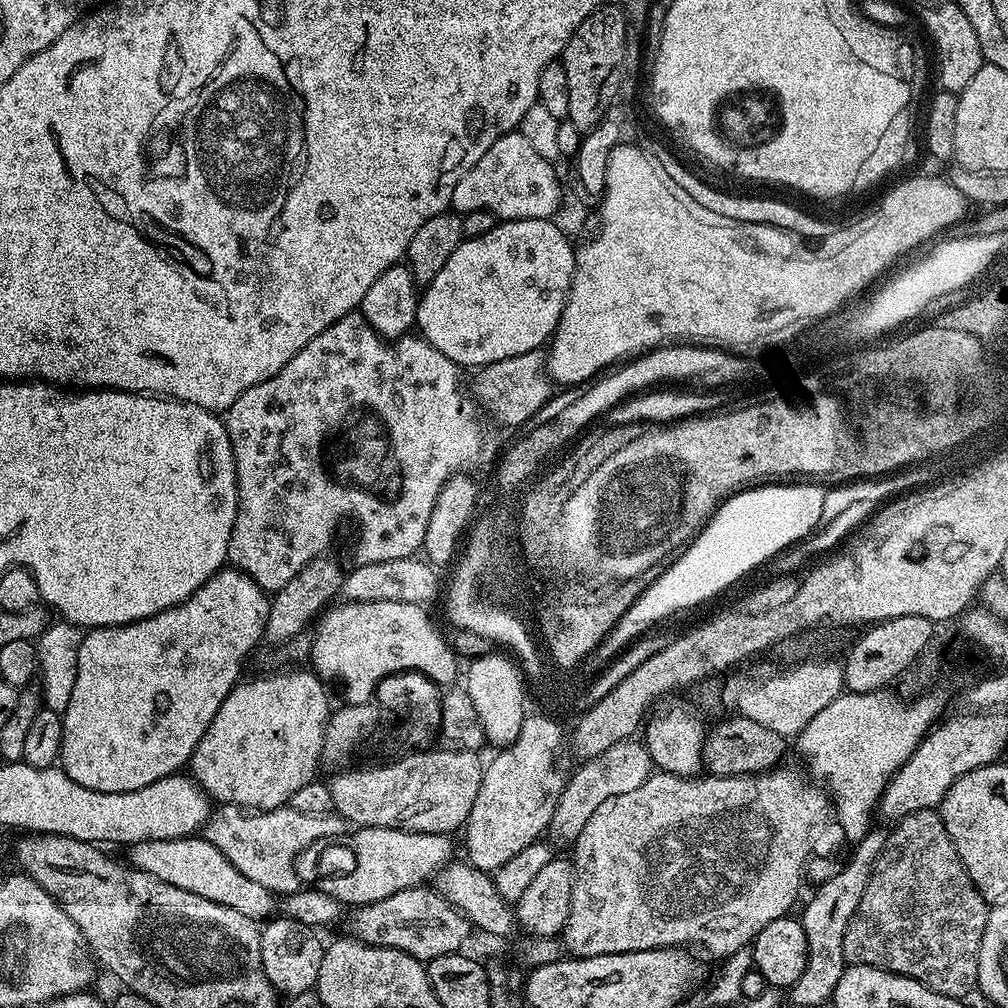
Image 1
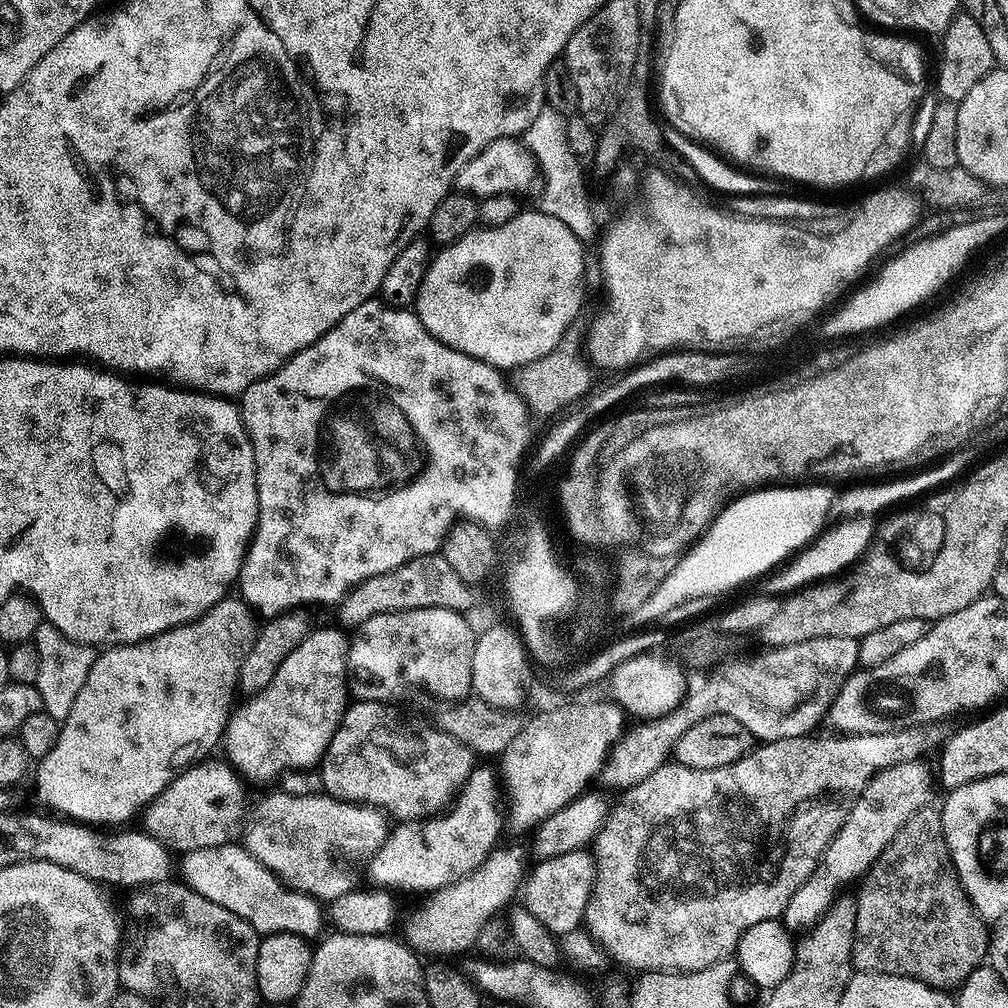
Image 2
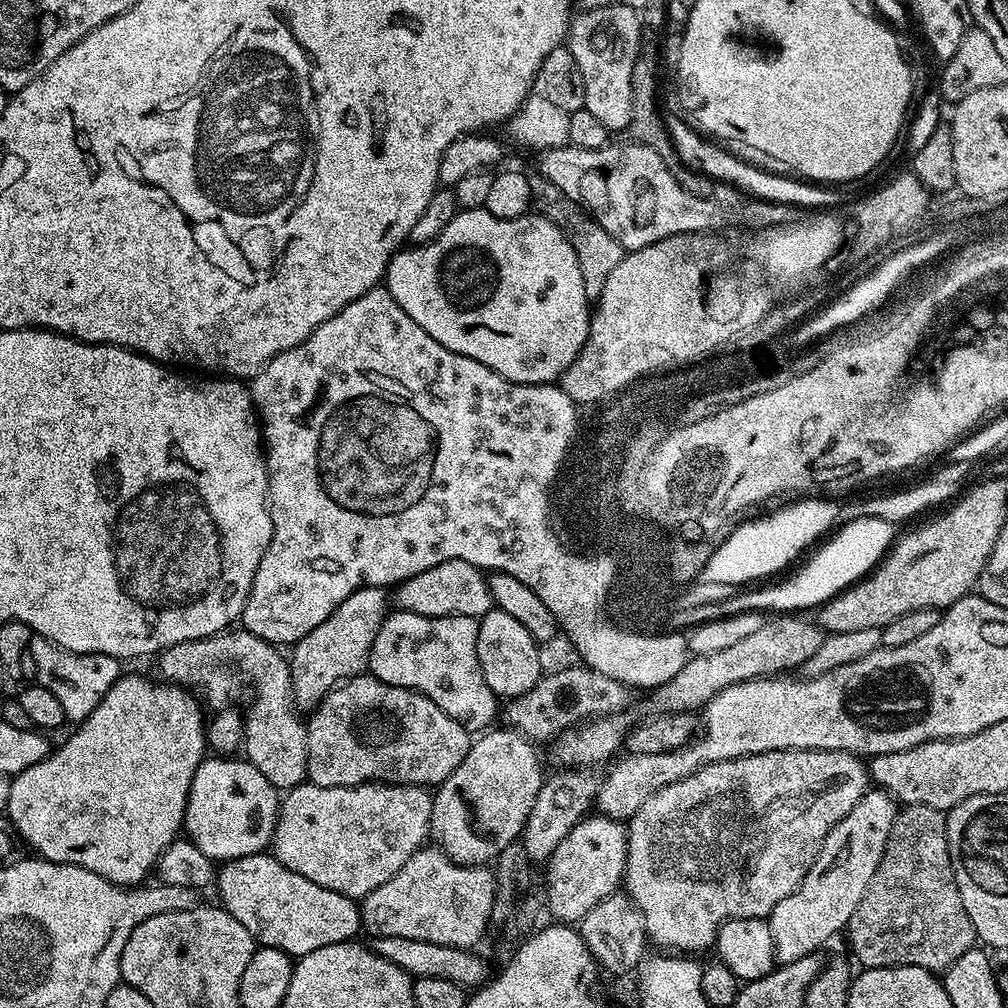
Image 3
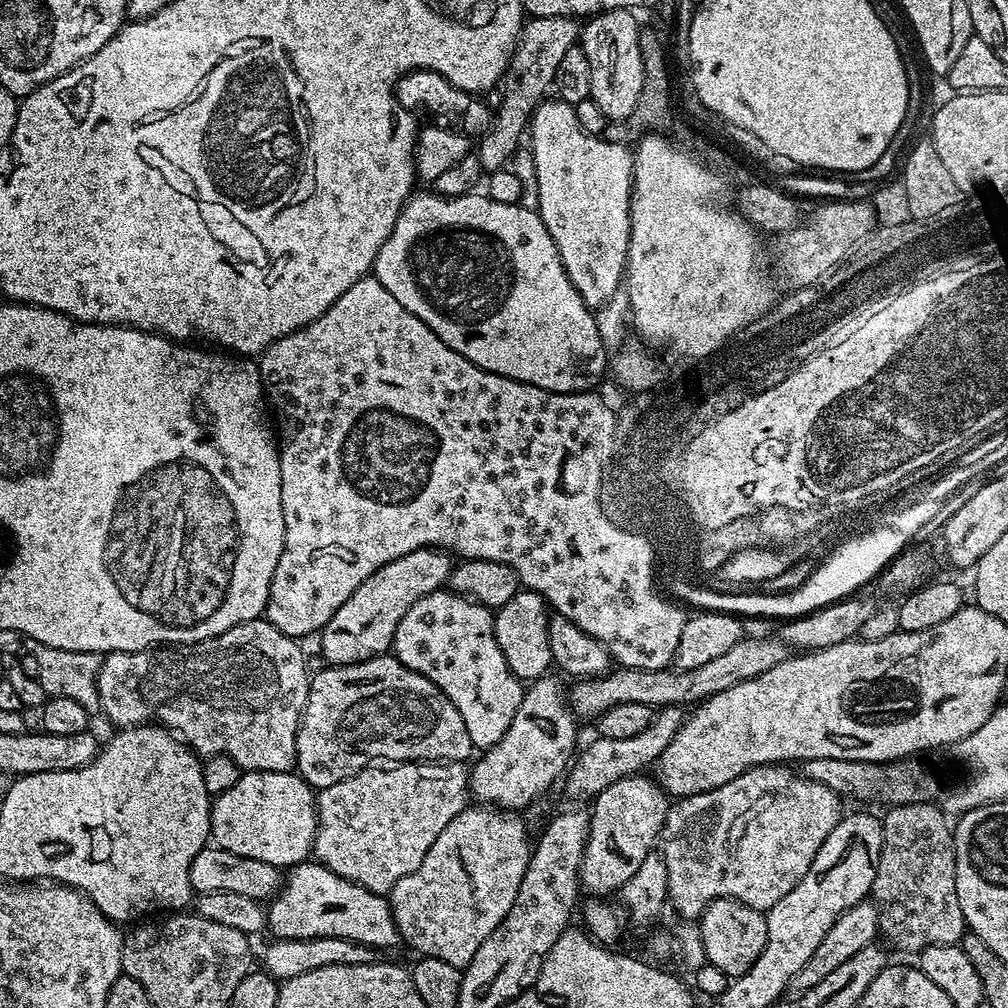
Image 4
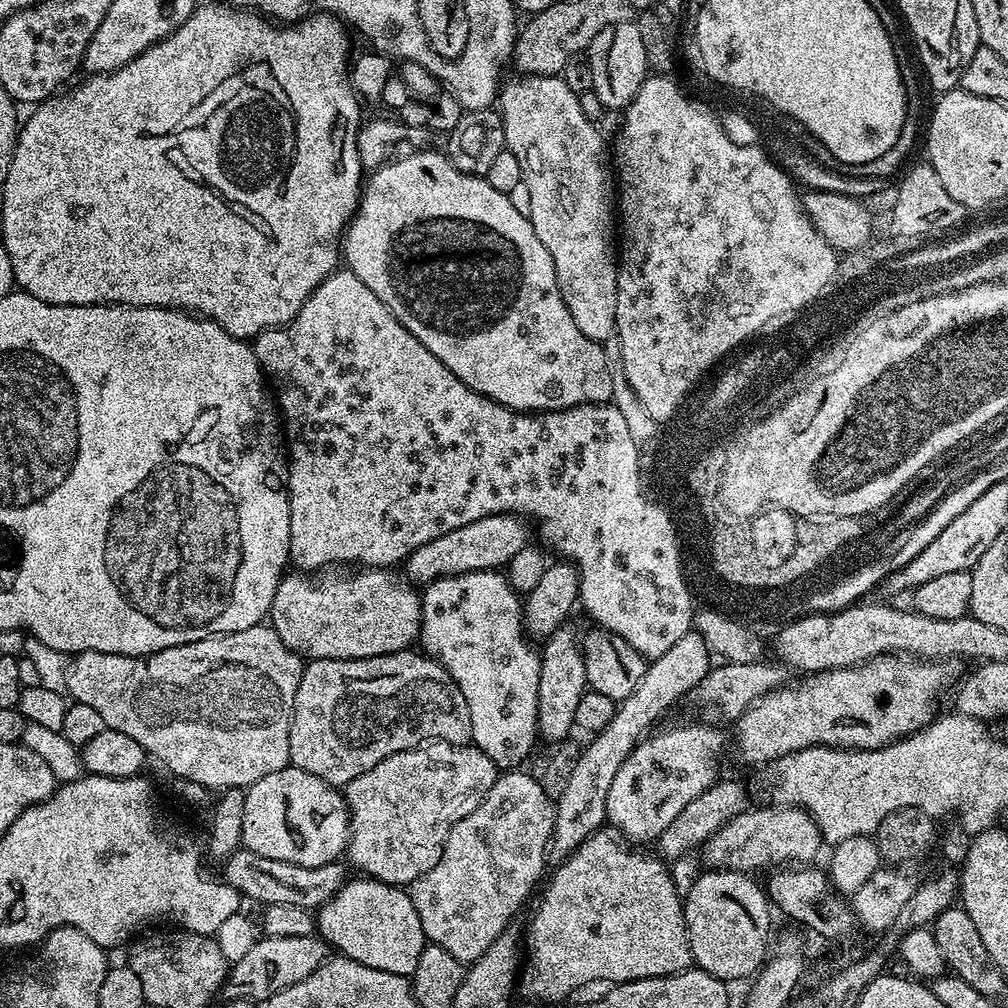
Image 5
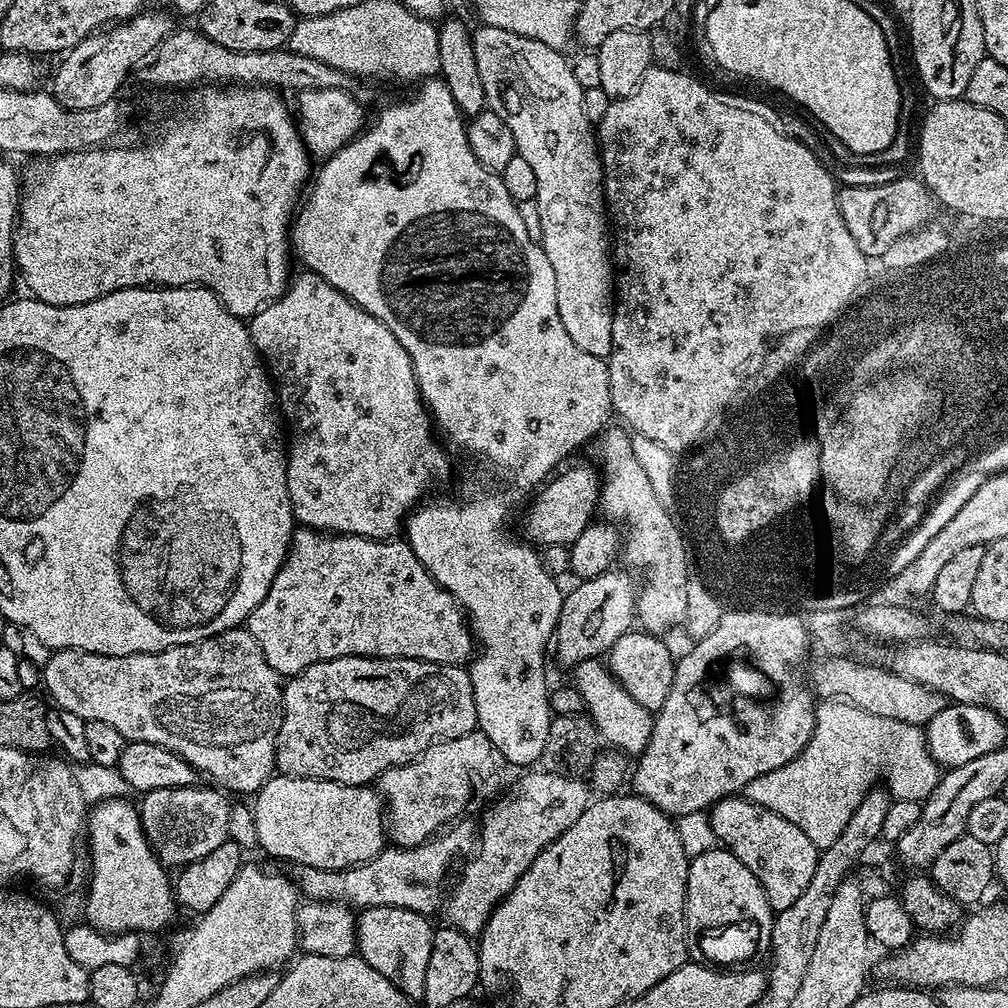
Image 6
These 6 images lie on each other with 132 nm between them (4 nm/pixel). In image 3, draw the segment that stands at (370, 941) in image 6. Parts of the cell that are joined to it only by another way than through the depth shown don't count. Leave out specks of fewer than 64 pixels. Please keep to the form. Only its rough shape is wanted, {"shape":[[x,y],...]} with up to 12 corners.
{"shape":[[264,852],[227,861],[219,903],[293,958],[351,940],[357,901]]}

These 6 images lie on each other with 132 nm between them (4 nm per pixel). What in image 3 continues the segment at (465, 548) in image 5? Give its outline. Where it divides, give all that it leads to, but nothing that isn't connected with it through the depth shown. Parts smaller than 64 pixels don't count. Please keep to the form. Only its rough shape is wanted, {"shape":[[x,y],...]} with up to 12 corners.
{"shape":[[359,588],[290,652],[292,693],[315,709],[367,669],[390,611]]}

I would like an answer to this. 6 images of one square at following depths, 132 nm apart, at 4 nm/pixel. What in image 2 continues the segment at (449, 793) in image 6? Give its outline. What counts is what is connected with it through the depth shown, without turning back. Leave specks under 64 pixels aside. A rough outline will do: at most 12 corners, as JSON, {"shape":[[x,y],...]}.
{"shape":[[273,791],[242,847],[321,902],[390,834],[369,804]]}

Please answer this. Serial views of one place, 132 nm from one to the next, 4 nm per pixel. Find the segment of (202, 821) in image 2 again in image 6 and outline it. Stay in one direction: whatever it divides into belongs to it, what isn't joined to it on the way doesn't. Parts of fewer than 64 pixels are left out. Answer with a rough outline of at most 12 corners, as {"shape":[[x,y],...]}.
{"shape":[[273,774],[257,842],[318,870],[386,847],[375,787]]}

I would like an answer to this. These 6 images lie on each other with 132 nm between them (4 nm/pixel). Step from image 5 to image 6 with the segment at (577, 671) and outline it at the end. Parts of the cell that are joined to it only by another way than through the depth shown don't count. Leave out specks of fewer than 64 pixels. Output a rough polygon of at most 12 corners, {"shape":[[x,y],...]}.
{"shape":[[609,570],[565,595],[562,663],[603,657],[637,619],[638,584]]}

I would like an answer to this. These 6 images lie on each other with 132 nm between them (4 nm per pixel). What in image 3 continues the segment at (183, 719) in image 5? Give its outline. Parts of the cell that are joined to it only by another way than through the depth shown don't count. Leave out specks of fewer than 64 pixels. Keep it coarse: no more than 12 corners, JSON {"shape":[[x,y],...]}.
{"shape":[[243,630],[159,653],[212,710],[248,691],[243,755],[278,790],[308,774],[279,647]]}

